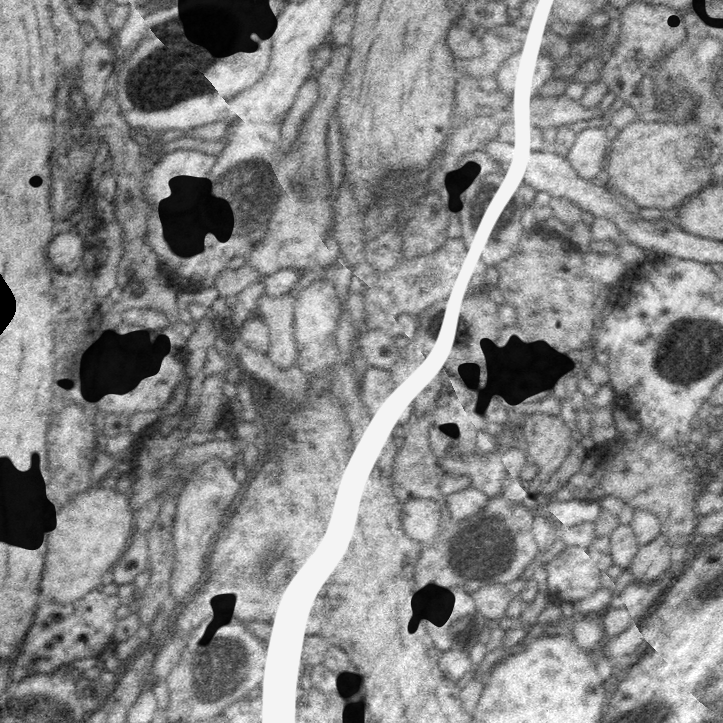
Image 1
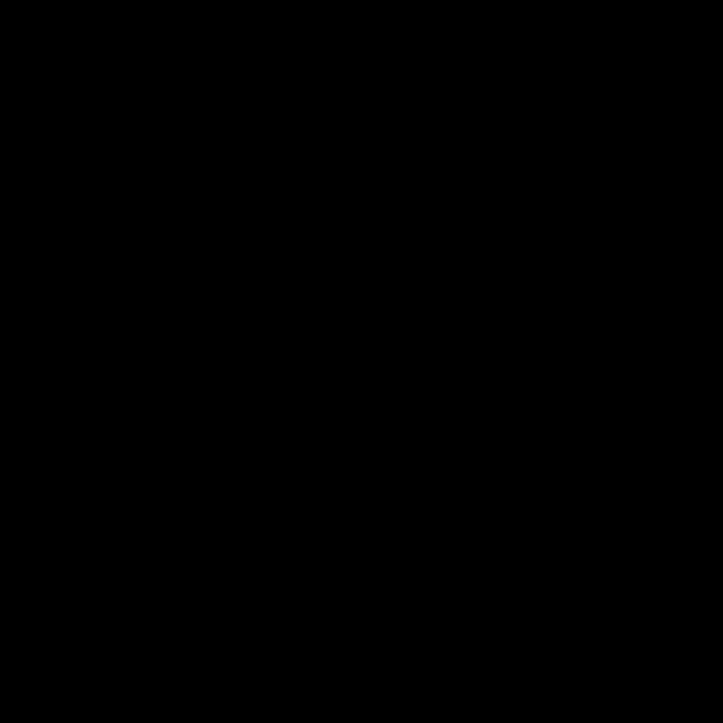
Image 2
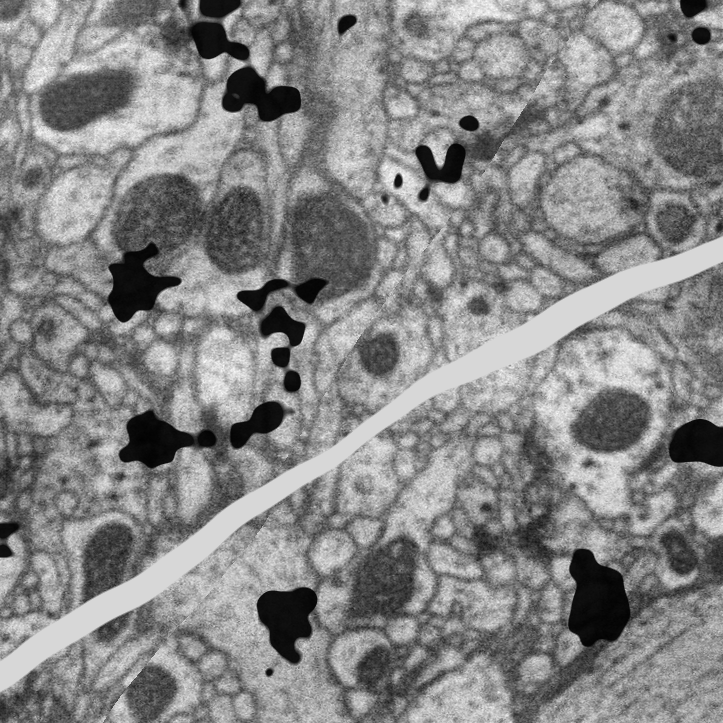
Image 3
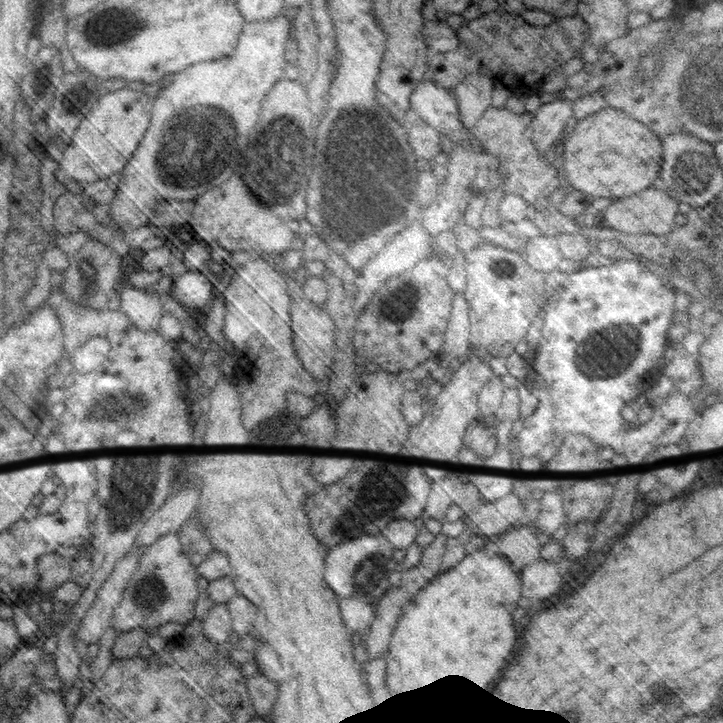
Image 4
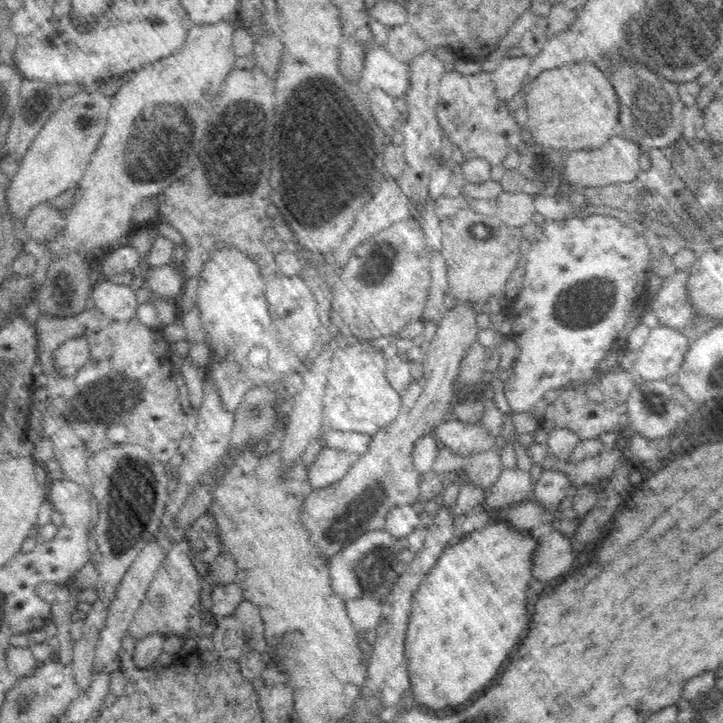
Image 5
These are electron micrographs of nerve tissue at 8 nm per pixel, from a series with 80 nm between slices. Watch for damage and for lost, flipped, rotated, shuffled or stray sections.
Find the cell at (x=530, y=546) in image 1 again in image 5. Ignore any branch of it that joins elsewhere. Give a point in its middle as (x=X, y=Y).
(x=385, y=477)

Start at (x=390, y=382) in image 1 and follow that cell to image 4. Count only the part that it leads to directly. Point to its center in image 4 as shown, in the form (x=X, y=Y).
(x=313, y=329)

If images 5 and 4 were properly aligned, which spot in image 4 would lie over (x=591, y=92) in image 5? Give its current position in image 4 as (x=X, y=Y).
(x=631, y=140)

